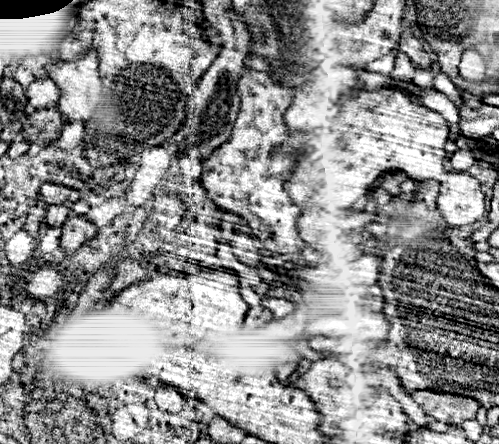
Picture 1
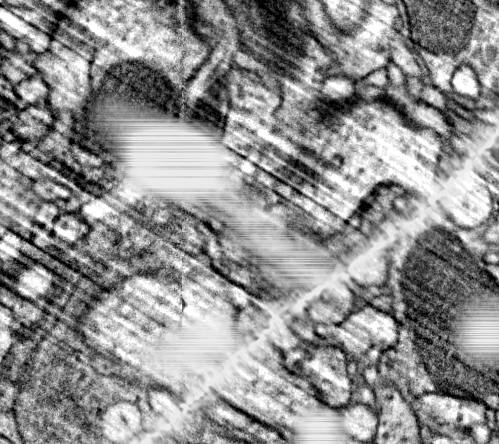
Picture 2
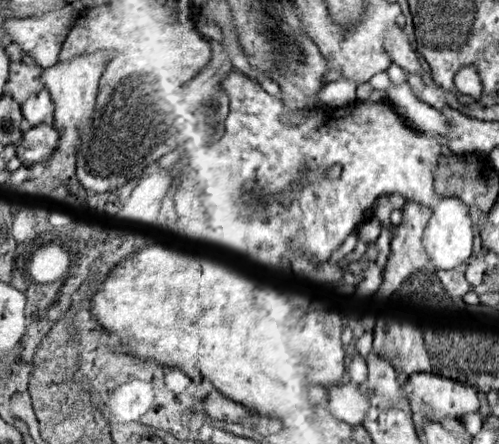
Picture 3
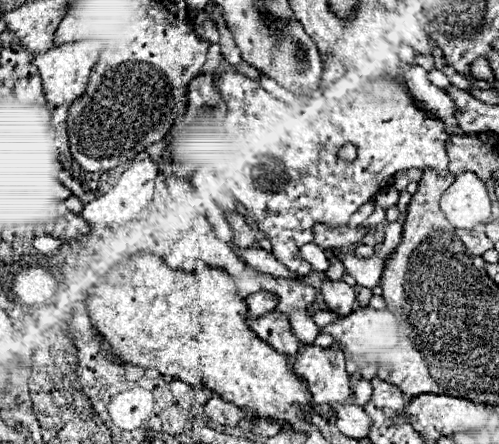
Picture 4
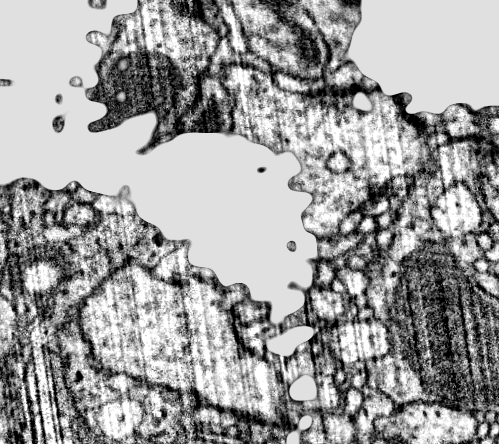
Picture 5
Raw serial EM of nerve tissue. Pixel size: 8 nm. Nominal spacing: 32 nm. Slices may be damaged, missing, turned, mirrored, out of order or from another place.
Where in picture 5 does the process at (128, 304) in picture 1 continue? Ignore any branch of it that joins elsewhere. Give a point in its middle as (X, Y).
(179, 337)

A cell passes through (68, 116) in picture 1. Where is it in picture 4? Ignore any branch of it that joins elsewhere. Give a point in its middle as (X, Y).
(64, 71)

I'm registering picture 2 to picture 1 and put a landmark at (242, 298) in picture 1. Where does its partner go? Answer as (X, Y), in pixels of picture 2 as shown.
(233, 296)

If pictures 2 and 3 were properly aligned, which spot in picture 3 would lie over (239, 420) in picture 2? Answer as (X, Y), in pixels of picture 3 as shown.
(238, 414)

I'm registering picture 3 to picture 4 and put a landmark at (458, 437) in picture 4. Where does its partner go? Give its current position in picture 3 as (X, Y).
(449, 426)

